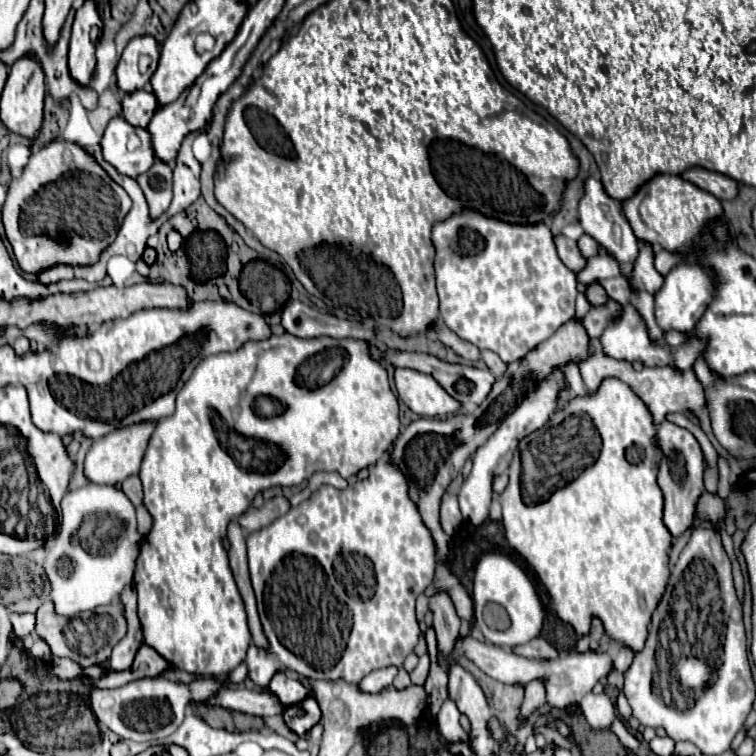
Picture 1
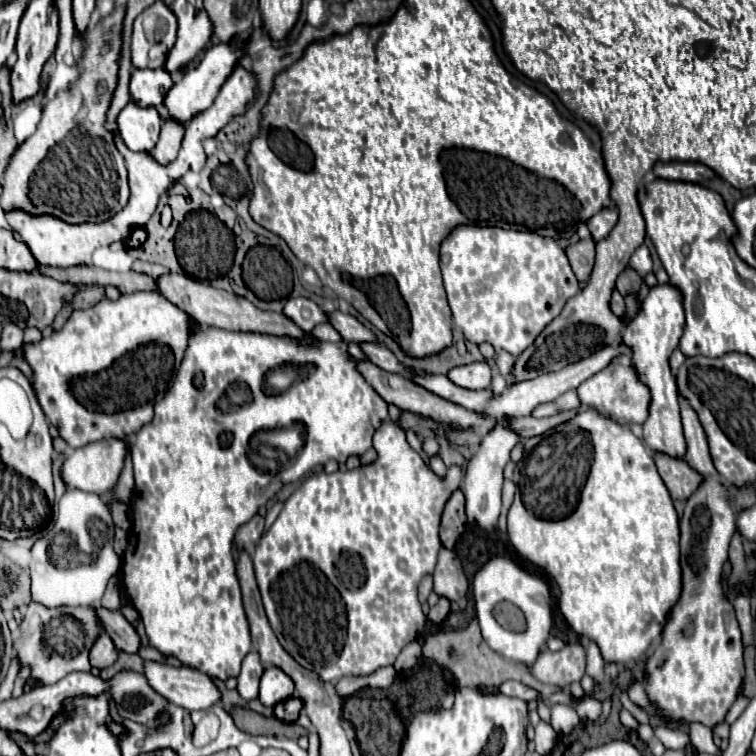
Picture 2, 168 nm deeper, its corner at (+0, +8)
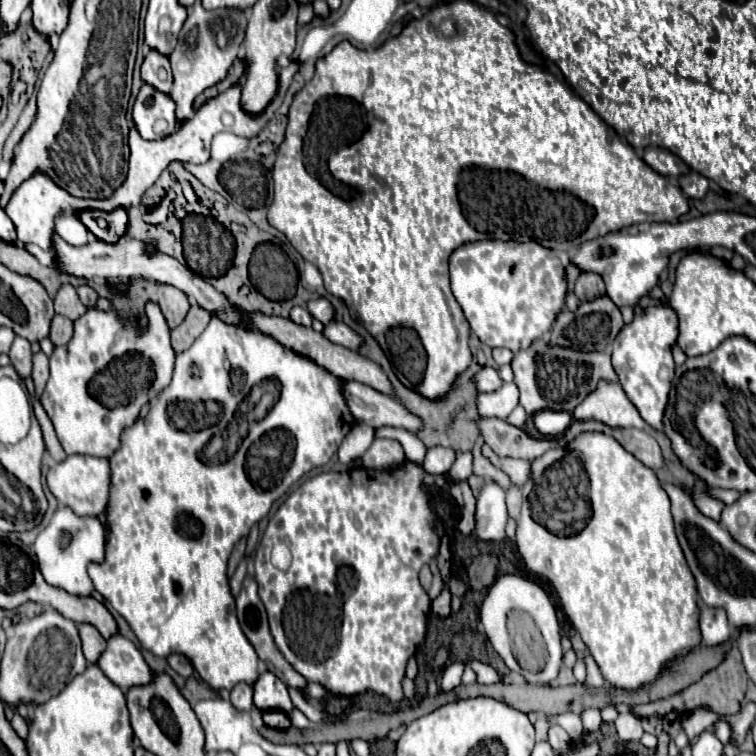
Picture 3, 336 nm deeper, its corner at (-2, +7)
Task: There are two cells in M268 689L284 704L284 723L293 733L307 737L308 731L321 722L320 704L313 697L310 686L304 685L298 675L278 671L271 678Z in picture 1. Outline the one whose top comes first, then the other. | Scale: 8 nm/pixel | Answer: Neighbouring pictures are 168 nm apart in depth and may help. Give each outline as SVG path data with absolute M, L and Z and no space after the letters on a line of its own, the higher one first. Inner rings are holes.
M286 671L275 673L269 682L268 689L277 695L285 708L301 703L302 699L309 698L312 694L310 686L304 685L298 675Z
M311 694L309 698L302 699L301 703L286 707L283 718L293 733L307 737L308 731L321 722L321 716L320 704Z

